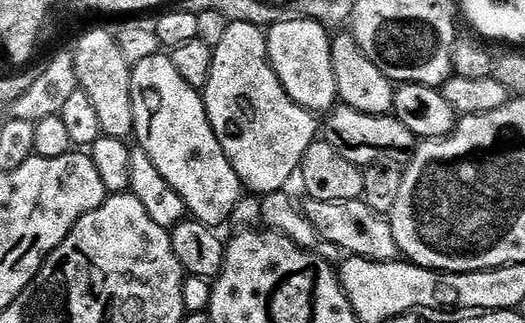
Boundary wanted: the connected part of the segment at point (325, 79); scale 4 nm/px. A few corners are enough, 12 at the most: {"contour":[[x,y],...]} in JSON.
{"contour":[[318,20],[267,28],[268,64],[295,103],[340,97],[332,35]]}

